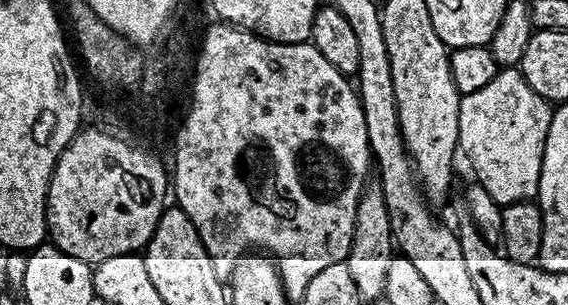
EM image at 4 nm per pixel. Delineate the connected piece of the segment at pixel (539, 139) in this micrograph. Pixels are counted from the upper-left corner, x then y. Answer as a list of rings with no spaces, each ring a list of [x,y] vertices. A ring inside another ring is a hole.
[[[515,67],[500,68],[499,74],[481,91],[464,93],[459,98],[459,149],[467,156],[471,169],[475,172],[474,180],[498,205],[512,205],[518,201],[531,201],[538,198],[541,163],[545,151],[545,139],[551,122],[552,106],[529,83],[525,83],[522,73]]]

